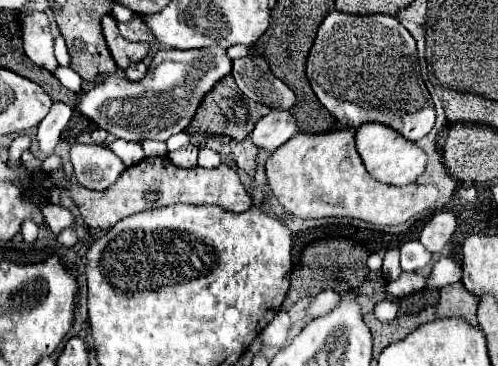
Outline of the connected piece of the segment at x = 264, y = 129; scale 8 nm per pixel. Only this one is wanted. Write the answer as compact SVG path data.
M270 110L264 118L260 118L252 130L252 142L258 148L274 152L286 140L290 140L298 132L296 120L286 110Z

